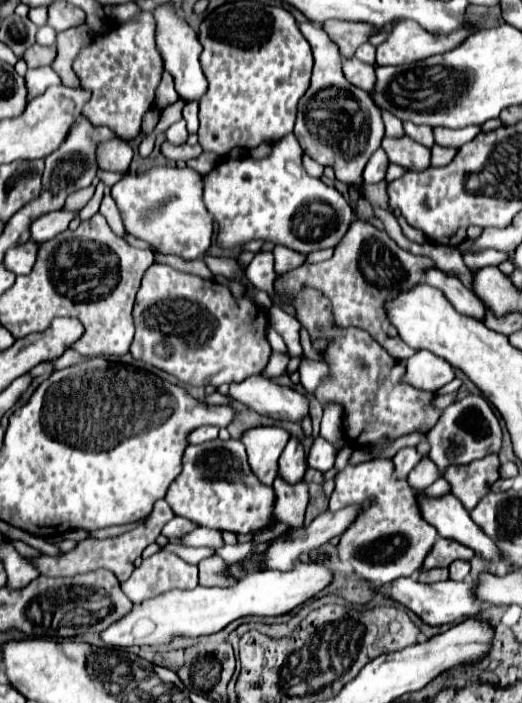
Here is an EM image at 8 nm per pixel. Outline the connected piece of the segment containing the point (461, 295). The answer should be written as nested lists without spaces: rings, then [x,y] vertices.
[[[427,268],[425,270],[425,284],[441,290],[445,294],[445,298],[461,314],[473,316],[473,318],[479,318],[479,320],[485,318],[485,308],[481,306],[477,296],[473,292],[469,292],[455,276],[449,276],[449,274],[445,274],[437,268]]]

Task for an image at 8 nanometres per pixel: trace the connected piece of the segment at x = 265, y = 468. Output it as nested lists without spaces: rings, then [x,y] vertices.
[[[257,426],[241,436],[249,454],[249,466],[265,486],[271,486],[277,476],[277,460],[287,440],[289,434],[279,426]]]

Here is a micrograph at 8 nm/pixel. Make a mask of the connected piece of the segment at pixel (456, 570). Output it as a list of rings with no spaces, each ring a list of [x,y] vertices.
[[[455,560],[451,566],[449,566],[449,578],[455,580],[455,582],[461,582],[469,576],[469,562],[463,562],[463,560]]]

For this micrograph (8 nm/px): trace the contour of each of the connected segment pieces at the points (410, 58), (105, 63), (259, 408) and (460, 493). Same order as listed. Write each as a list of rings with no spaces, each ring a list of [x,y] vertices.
[[[397,22],[387,40],[377,46],[377,66],[395,66],[417,62],[435,54],[443,54],[461,44],[473,28],[455,30],[447,36],[433,36],[417,22]]]
[[[141,10],[133,20],[113,24],[105,34],[95,34],[85,50],[79,52],[73,70],[81,80],[81,88],[91,92],[81,114],[93,126],[109,126],[121,140],[133,140],[141,132],[143,114],[153,108],[155,90],[165,70],[155,44],[153,12]]]
[[[249,376],[239,384],[229,386],[229,394],[241,404],[273,420],[301,422],[309,416],[309,396],[291,386],[281,386],[265,376]]]
[[[491,454],[467,466],[449,466],[445,480],[451,484],[451,494],[459,498],[467,510],[473,510],[499,480],[499,464],[499,458]]]

